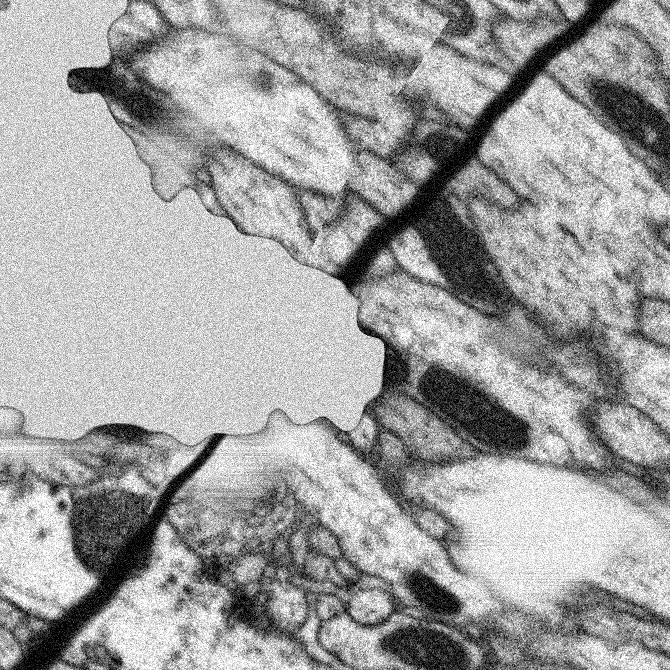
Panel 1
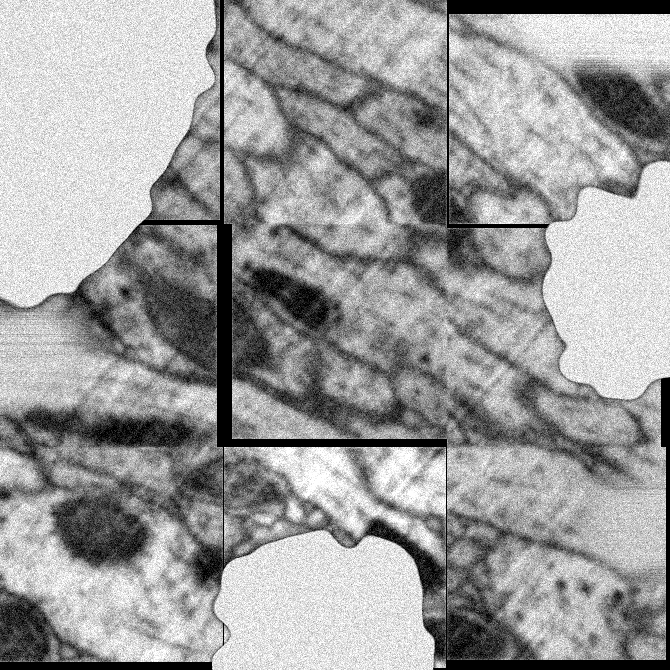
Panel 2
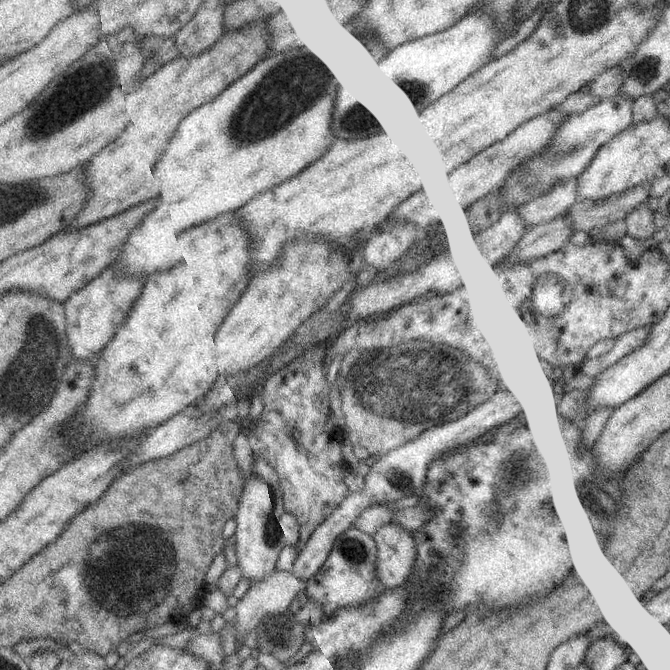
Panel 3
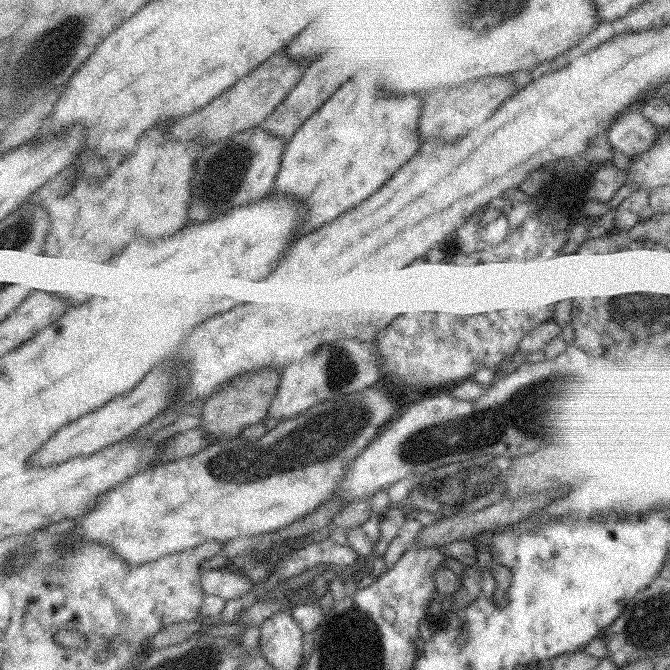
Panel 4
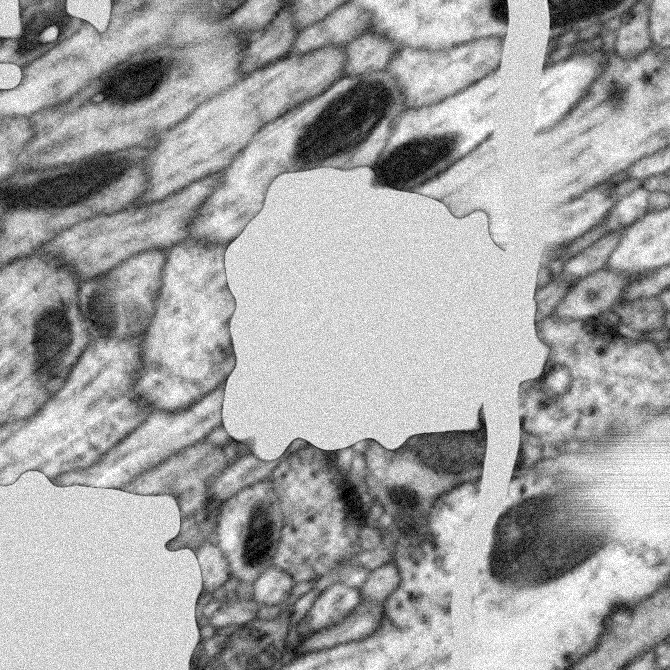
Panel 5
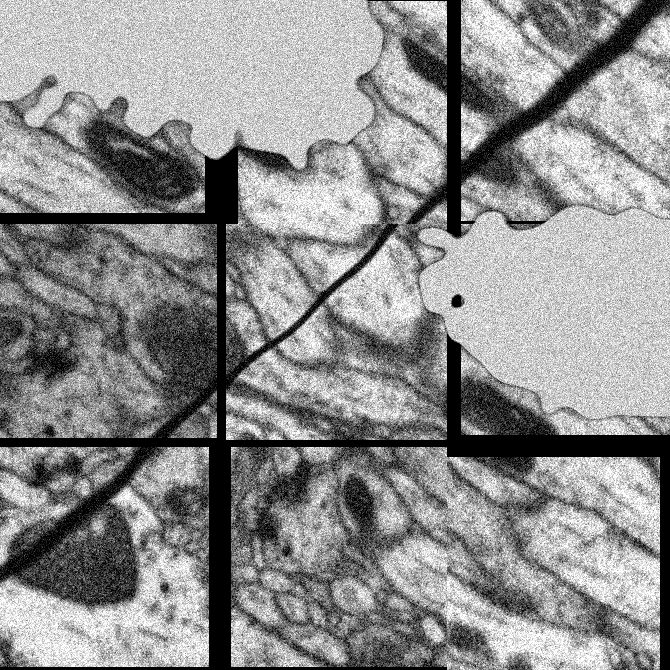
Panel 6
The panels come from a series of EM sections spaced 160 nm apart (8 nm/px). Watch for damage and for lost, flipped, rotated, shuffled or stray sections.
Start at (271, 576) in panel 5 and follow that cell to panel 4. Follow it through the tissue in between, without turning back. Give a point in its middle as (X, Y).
(282, 639)

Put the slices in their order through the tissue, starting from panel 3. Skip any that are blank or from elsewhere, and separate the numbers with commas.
3, 5, 6, 1, 2, 4

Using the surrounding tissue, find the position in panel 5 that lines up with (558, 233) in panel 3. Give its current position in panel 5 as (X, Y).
(564, 319)

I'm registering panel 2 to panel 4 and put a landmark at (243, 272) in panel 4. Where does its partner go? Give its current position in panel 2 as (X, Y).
(411, 275)

